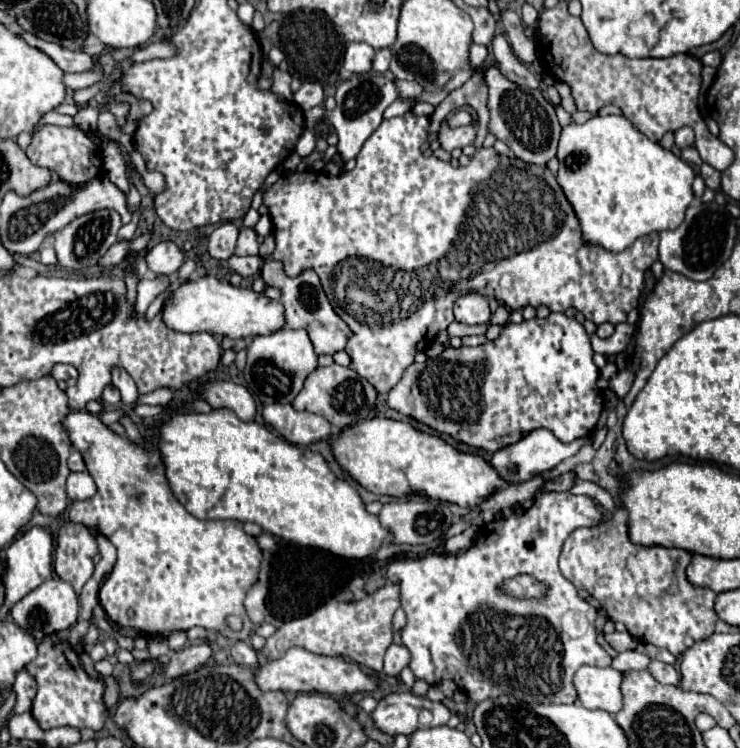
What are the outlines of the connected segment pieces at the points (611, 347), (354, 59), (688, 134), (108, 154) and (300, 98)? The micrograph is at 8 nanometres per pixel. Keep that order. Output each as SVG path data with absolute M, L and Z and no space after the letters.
M616 324L615 332L610 338L602 340L596 334L590 334L590 340L592 340L594 352L600 352L600 354L620 354L628 346L632 334L634 334L634 326L630 326L630 324Z
M350 42L344 54L344 68L354 74L368 72L372 68L372 56L374 48L364 42Z
M678 128L676 132L674 132L674 136L676 136L676 148L678 150L684 150L684 148L690 148L690 146L694 146L694 132L690 130L690 128Z
M110 142L102 150L102 160L104 160L104 172L110 178L110 182L114 186L118 186L120 190L124 190L124 194L128 194L130 184L128 184L128 178L126 178L126 166L124 166L124 158L122 158L116 142Z
M304 82L302 88L294 94L294 102L302 110L310 110L310 108L322 104L322 100L324 100L324 92L318 82Z

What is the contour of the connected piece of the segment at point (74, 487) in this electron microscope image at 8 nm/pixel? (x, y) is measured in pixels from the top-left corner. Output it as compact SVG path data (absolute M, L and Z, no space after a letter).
M72 472L68 476L66 492L68 492L68 498L72 502L88 500L88 498L92 498L96 494L96 484L94 484L94 480L92 480L92 476L88 472Z

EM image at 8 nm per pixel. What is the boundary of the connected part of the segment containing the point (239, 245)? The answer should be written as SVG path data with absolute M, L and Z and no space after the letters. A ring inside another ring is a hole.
M242 228L238 242L236 242L236 256L248 256L248 254L258 254L258 242L256 242L256 232L252 228Z

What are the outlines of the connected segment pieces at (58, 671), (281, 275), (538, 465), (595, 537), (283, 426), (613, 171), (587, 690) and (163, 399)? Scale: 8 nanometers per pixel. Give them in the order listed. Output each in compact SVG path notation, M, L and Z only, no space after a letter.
M58 632L58 638L54 642L44 640L38 646L36 660L28 664L30 674L38 682L38 694L32 704L32 716L44 730L56 726L72 726L92 728L94 732L98 732L108 718L108 710L102 702L102 682L92 680L84 672L78 654L68 646L64 636L66 632Z
M266 258L264 266L262 266L262 280L266 282L266 286L274 286L282 292L280 304L286 310L286 326L288 328L304 328L314 344L316 354L334 354L338 350L344 350L346 340L350 336L350 328L334 312L332 304L328 302L322 286L320 286L320 278L314 270L304 270L298 276L288 276L284 272L282 262L276 262L274 258Z
M534 430L530 432L528 436L524 436L520 442L512 444L512 446L506 446L502 450L498 450L492 460L490 460L490 466L498 472L498 476L506 482L506 484L520 484L520 482L528 482L548 470L552 470L554 466L558 466L562 460L570 458L570 456L576 456L580 452L582 446L586 444L592 444L590 438L578 438L570 444L562 444L560 440L554 438L554 434L550 430Z
M608 520L592 528L574 530L564 542L560 554L560 572L568 578L578 590L590 592L592 598L608 612L616 622L622 622L626 630L644 644L654 644L658 648L670 650L674 656L680 656L688 646L702 642L714 634L714 624L718 620L714 612L716 592L708 588L696 588L686 578L686 566L690 564L692 554L682 548L664 548L664 546L636 546L628 540L628 528L624 522Z
M268 404L262 410L264 422L292 444L308 446L330 434L330 424L312 412L298 412L292 404Z
M594 116L584 124L564 126L556 158L560 162L556 174L558 186L576 212L582 240L590 246L600 246L610 252L622 252L640 236L668 228L674 230L684 220L686 208L694 200L694 170L670 150L664 150L660 144L650 142L624 116Z
M582 666L574 676L574 686L578 690L578 702L586 708L600 708L608 714L618 714L622 710L620 682L624 674L614 668Z
M158 388L150 394L144 394L138 398L140 404L160 404L160 406L166 406L170 400L174 398L174 392L170 388Z

